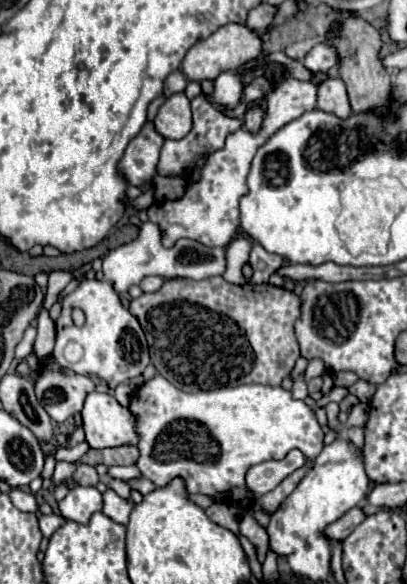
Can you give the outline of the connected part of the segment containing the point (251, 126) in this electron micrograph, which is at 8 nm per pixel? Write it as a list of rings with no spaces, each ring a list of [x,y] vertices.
[[[258,105],[250,107],[250,109],[246,111],[246,117],[244,117],[244,127],[246,127],[248,131],[258,131],[258,127],[260,127],[260,123],[262,123],[262,117],[264,117],[262,107],[258,107]]]

